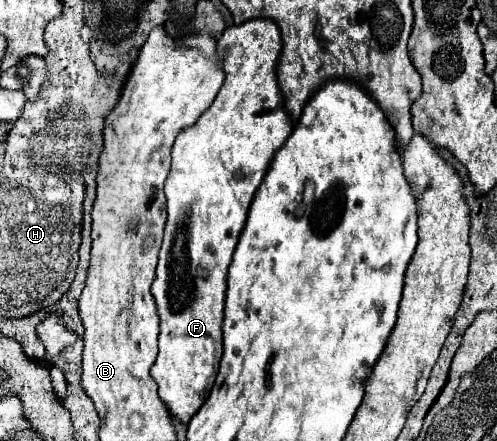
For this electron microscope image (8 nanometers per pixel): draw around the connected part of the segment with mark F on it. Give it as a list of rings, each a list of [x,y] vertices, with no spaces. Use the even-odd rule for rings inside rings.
[[[254,18],[248,20],[244,24],[238,26],[228,26],[222,36],[218,38],[218,54],[222,56],[222,68],[226,72],[226,80],[218,92],[218,96],[214,98],[214,102],[210,104],[210,108],[198,118],[196,124],[186,126],[180,136],[174,142],[172,148],[172,170],[166,178],[166,198],[168,198],[168,220],[166,220],[166,230],[164,230],[164,242],[160,248],[160,260],[158,260],[158,268],[156,268],[156,278],[152,282],[152,296],[158,304],[158,314],[160,314],[160,338],[158,338],[158,358],[152,366],[152,378],[158,384],[158,394],[162,398],[162,402],[166,402],[168,410],[172,412],[172,416],[180,418],[184,424],[190,422],[190,418],[198,412],[198,408],[204,404],[204,400],[208,398],[208,392],[214,386],[216,374],[218,374],[218,364],[222,358],[222,316],[224,316],[224,298],[226,298],[226,274],[228,274],[228,266],[232,262],[232,254],[234,248],[238,244],[238,236],[246,224],[246,214],[250,208],[250,202],[254,198],[254,192],[258,190],[270,160],[274,156],[274,152],[284,144],[284,140],[292,134],[292,118],[286,112],[286,104],[284,104],[284,96],[278,88],[278,78],[276,78],[276,66],[278,66],[278,58],[282,52],[282,38],[280,38],[280,30],[278,26],[268,20],[268,18]]]

